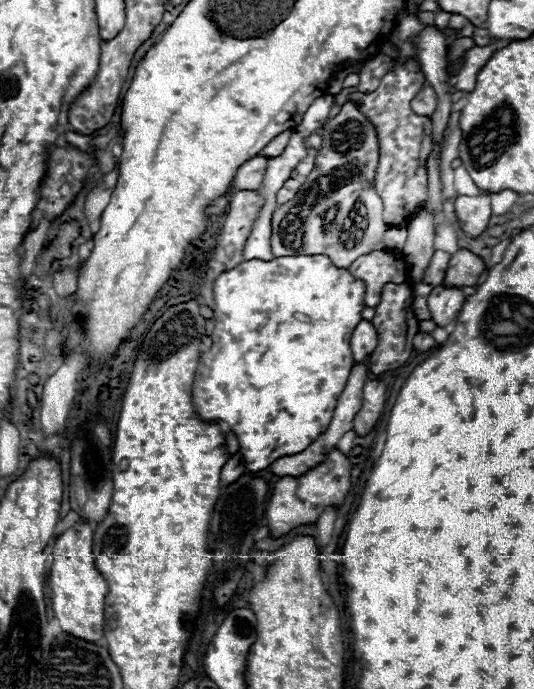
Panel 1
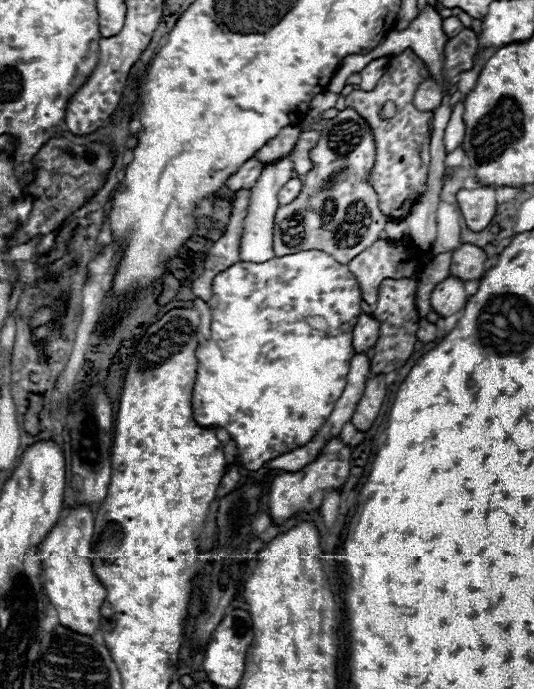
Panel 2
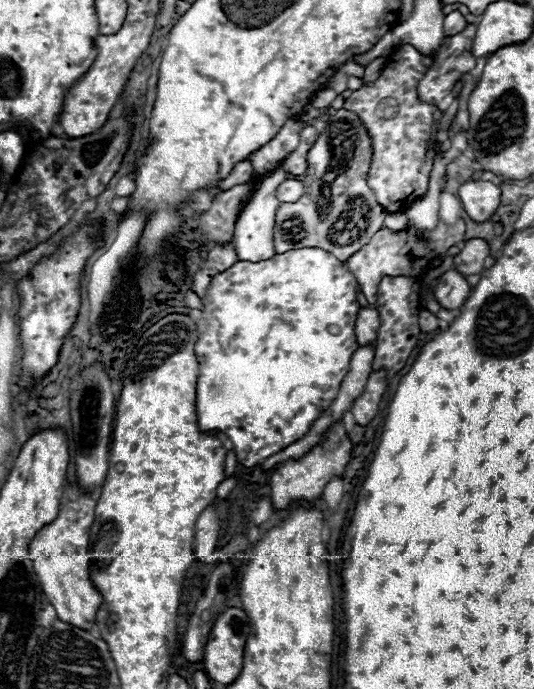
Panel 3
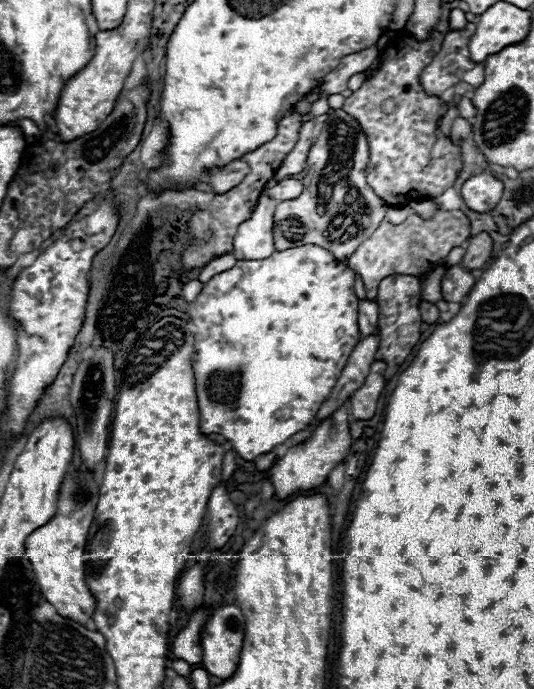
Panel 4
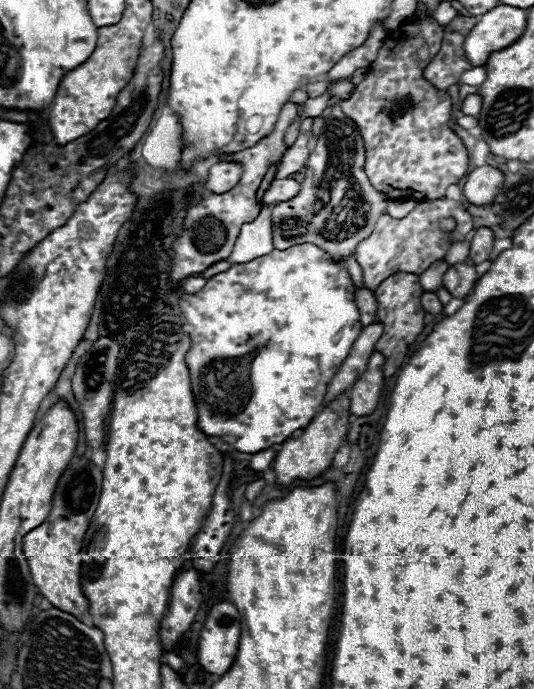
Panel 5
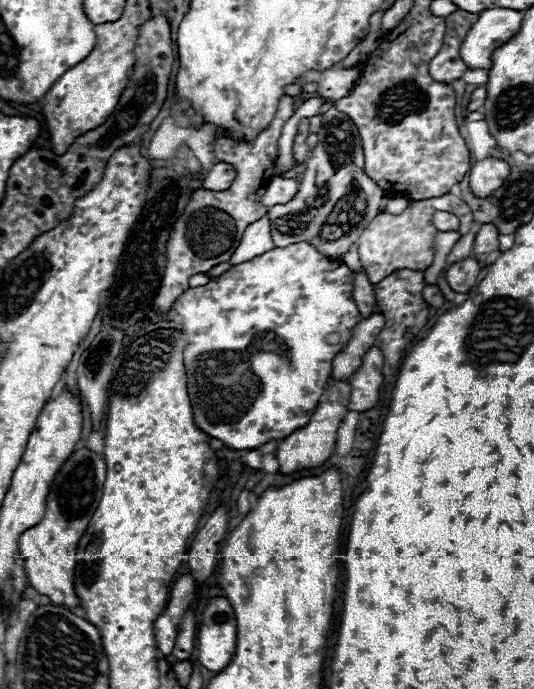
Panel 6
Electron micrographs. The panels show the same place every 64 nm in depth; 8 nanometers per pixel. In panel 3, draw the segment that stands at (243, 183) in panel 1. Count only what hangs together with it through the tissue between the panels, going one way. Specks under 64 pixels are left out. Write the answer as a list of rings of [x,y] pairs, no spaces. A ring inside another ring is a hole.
[[[244,160],[244,162],[236,164],[236,168],[224,180],[218,182],[218,188],[220,190],[228,190],[228,188],[232,188],[236,184],[244,184],[244,182],[248,182],[252,178],[252,172],[254,172],[252,162],[250,160]]]

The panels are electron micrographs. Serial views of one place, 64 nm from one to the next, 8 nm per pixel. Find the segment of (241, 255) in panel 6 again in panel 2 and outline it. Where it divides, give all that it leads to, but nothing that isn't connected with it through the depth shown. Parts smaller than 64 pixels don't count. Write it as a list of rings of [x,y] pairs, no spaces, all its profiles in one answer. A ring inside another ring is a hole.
[[[288,154],[288,156],[282,156],[280,160],[268,164],[264,168],[264,172],[260,174],[260,180],[250,190],[252,192],[252,204],[248,208],[248,216],[244,222],[244,234],[242,234],[242,242],[240,242],[240,258],[244,262],[266,262],[266,260],[274,258],[272,228],[274,228],[274,214],[278,210],[276,194],[292,178],[292,174],[294,174],[294,164],[292,164],[292,158]]]

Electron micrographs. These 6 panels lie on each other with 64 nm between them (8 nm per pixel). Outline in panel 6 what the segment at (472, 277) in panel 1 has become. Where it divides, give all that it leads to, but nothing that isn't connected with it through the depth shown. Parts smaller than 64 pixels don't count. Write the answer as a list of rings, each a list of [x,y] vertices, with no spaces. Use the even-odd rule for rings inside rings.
[[[482,224],[476,238],[474,238],[474,250],[472,256],[478,262],[484,262],[484,258],[498,248],[498,228],[492,224]]]

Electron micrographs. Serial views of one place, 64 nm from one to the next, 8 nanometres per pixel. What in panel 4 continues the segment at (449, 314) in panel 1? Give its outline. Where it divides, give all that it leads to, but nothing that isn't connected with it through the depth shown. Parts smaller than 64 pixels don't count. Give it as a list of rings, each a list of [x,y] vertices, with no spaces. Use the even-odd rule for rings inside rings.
[[[450,266],[444,276],[442,276],[442,298],[446,302],[456,302],[456,304],[462,304],[468,296],[468,292],[472,290],[474,286],[474,278],[472,278],[472,272],[460,268],[460,266]]]

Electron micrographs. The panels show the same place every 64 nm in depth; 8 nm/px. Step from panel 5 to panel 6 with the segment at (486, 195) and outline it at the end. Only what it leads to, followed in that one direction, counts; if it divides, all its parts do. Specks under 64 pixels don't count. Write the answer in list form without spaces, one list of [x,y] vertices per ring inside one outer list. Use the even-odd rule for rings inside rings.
[[[486,158],[482,162],[476,162],[470,170],[470,192],[478,198],[488,198],[510,174],[510,166],[502,160]]]

